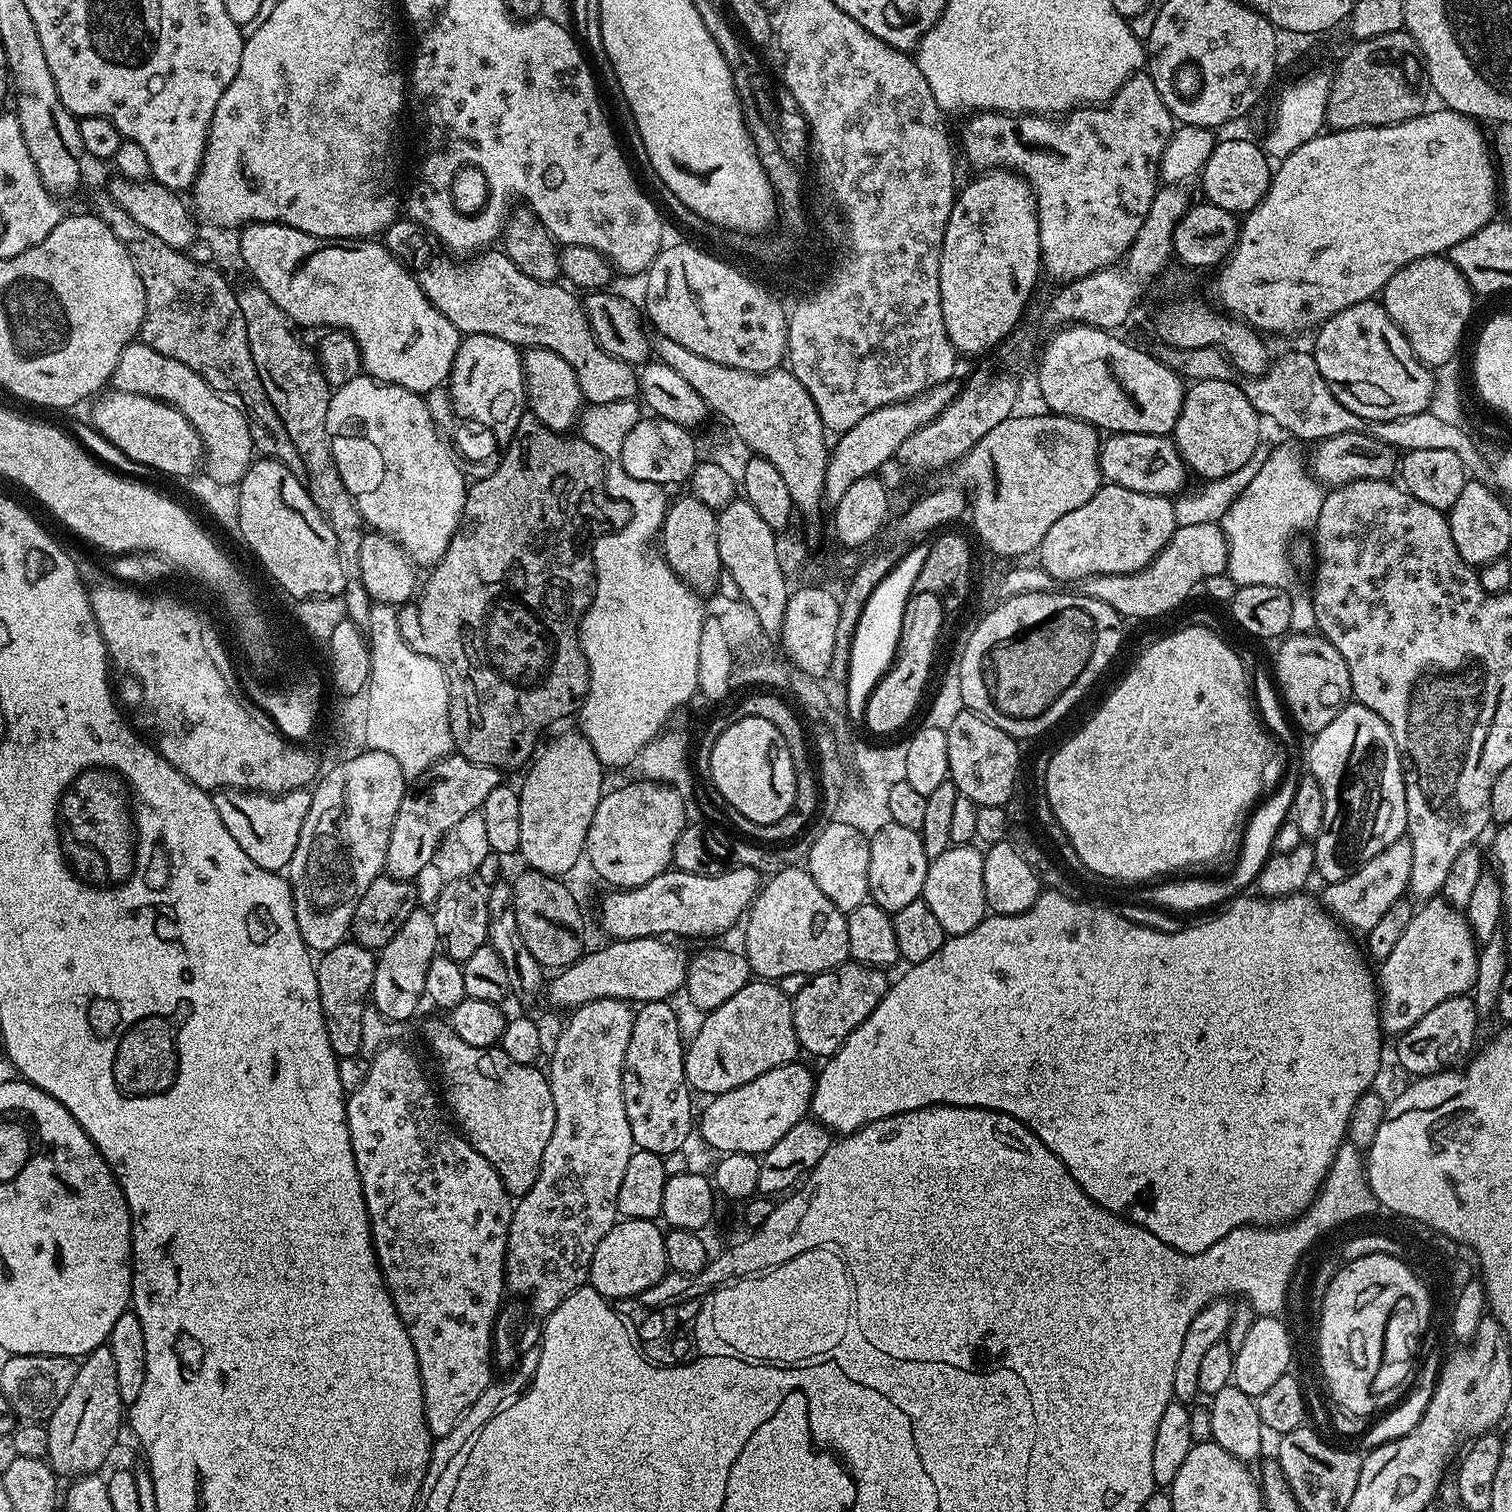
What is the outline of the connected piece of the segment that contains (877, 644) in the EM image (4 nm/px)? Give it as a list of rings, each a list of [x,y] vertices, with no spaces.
[[[916,542],[912,549],[904,557],[893,563],[890,574],[882,578],[882,582],[870,594],[870,602],[866,602],[866,610],[856,627],[854,642],[852,643],[852,657],[848,667],[846,681],[847,695],[846,715],[849,721],[862,722],[868,729],[872,720],[865,720],[868,716],[868,708],[872,708],[872,696],[880,692],[882,678],[892,677],[892,668],[900,664],[900,644],[904,644],[904,631],[902,621],[906,615],[906,602],[910,602],[916,586],[918,570],[922,570],[922,562],[926,562],[928,544]]]

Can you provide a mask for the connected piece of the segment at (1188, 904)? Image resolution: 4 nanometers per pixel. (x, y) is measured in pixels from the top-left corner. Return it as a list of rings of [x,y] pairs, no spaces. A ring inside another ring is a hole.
[[[1285,775],[1280,783],[1276,785],[1255,807],[1248,818],[1247,827],[1244,830],[1243,843],[1240,845],[1236,869],[1229,874],[1225,880],[1203,880],[1200,876],[1192,876],[1189,880],[1176,880],[1180,878],[1168,878],[1157,888],[1144,886],[1138,896],[1139,903],[1145,906],[1155,906],[1163,911],[1173,914],[1180,912],[1204,912],[1207,908],[1219,909],[1227,905],[1244,887],[1251,885],[1256,879],[1256,875],[1262,870],[1262,866],[1273,855],[1272,843],[1276,840],[1276,835],[1280,832],[1284,820],[1289,819],[1292,803],[1294,802],[1294,790],[1296,789],[1297,777],[1295,775]],[[1236,892],[1236,893],[1235,893]],[[1220,904],[1220,905],[1219,905]]]

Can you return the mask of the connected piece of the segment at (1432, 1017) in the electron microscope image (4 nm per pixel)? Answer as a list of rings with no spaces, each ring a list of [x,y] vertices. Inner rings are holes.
[[[1471,995],[1446,998],[1446,1002],[1434,1006],[1434,1010],[1428,1011],[1423,1018],[1418,1018],[1418,1022],[1410,1026],[1410,1030],[1406,1030],[1399,1036],[1395,1041],[1396,1060],[1412,1078],[1433,1076],[1436,1072],[1455,1069],[1469,1059],[1480,1023],[1482,1017],[1475,1008]]]

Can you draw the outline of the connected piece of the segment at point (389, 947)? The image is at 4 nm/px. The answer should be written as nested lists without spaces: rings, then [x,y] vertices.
[[[414,910],[410,914],[410,918],[406,918],[406,922],[402,922],[402,930],[398,930],[398,934],[394,934],[394,938],[390,938],[390,942],[386,942],[386,946],[379,949],[376,956],[370,1004],[373,1009],[376,1007],[388,1020],[408,1020],[415,1014],[416,1007],[419,1006],[420,1000],[422,1001],[424,996],[428,964],[438,954],[438,941],[432,921],[432,912],[428,910],[422,910],[426,912],[420,911]]]

